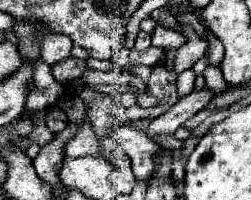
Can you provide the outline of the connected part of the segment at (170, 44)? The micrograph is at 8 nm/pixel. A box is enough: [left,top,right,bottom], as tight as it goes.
[151,25,187,51]

